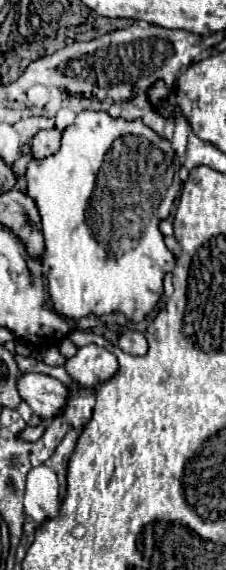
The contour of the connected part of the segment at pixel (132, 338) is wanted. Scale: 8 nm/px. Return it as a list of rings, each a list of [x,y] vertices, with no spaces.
[[[126,330],[118,336],[118,346],[122,352],[126,354],[134,354],[134,356],[144,356],[148,352],[148,344],[142,332],[136,330]]]

